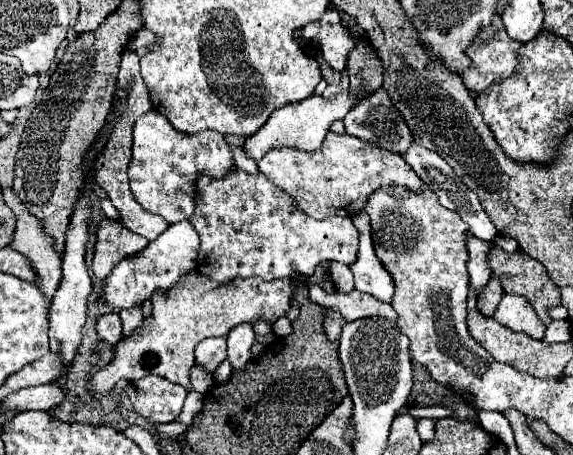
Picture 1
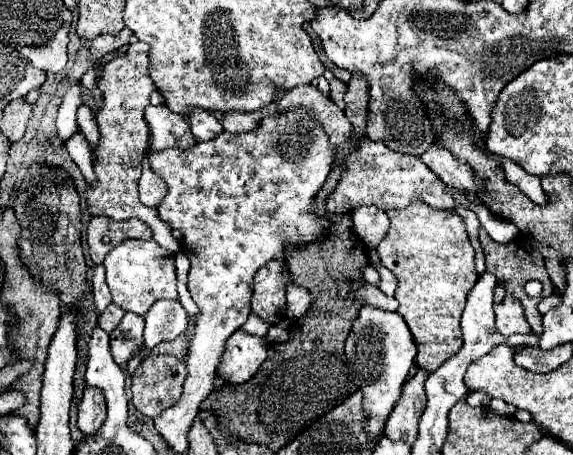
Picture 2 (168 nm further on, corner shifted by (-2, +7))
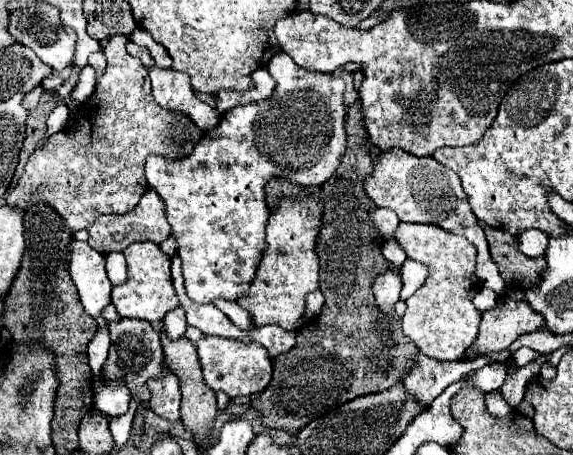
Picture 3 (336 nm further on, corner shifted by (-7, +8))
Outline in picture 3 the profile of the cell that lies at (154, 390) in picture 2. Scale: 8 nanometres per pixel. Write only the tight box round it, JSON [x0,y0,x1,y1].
[149,368,181,420]

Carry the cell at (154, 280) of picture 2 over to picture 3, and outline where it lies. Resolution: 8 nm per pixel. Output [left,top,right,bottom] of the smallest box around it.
[111,242,179,324]

